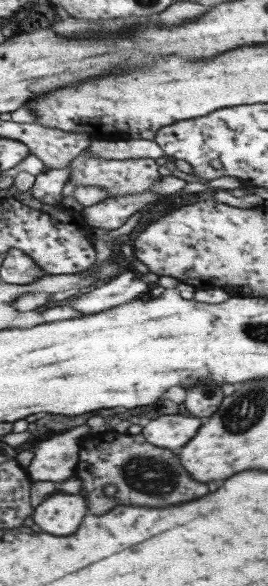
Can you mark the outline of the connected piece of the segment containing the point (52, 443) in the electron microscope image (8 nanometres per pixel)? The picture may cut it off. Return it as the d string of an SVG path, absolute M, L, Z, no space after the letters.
M77 427L65 435L33 444L35 457L25 469L31 481L53 481L63 483L75 476L77 465L77 439L87 433L89 427Z

